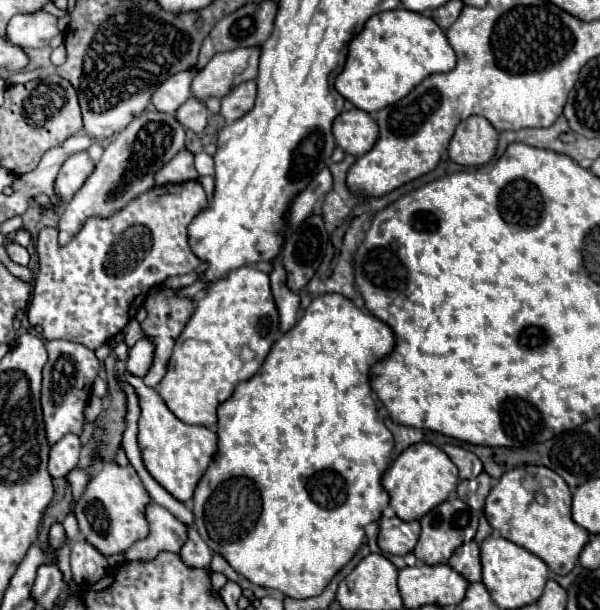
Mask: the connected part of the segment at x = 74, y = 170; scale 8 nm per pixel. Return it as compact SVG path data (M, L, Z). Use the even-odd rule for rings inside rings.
M86 151L74 153L72 157L68 157L68 161L64 161L54 185L54 195L60 199L60 203L66 203L74 197L74 193L84 185L92 169L94 163L90 161Z

